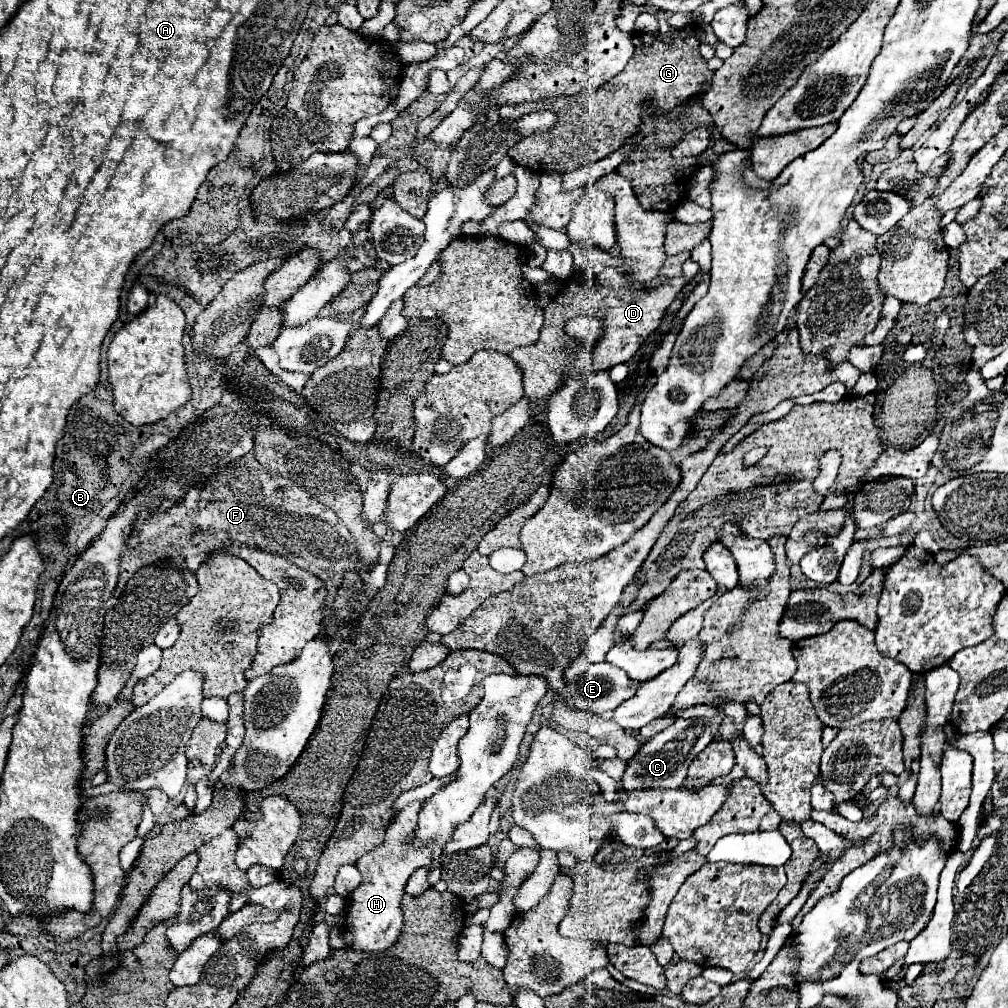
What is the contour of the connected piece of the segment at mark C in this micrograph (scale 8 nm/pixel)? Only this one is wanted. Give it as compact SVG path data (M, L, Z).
M678 718L672 726L668 726L660 734L652 736L650 740L646 740L640 746L640 750L636 752L636 756L632 756L632 760L628 760L628 768L620 780L620 788L624 788L624 792L648 790L648 788L664 788L664 790L680 788L680 784L684 782L684 778L688 774L690 762L710 742L712 742L712 734L710 734L708 718L690 718L690 720Z

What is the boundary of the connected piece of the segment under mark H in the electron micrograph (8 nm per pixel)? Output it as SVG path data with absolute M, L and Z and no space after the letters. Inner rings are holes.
M424 800L406 804L386 830L384 844L368 852L358 860L358 870L362 872L362 884L348 896L346 930L354 934L352 948L366 952L380 952L390 948L402 930L402 910L400 900L404 896L404 886L414 870L430 868L432 854L428 848L414 846L412 832L418 828L418 812L424 808Z

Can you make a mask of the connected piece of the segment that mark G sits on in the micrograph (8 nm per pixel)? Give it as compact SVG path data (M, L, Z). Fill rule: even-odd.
M696 22L684 28L670 28L670 44L666 44L660 32L634 32L634 56L626 64L624 72L616 74L608 84L594 92L580 92L574 96L560 96L554 100L526 102L518 106L502 106L500 116L506 120L518 120L528 112L550 110L558 116L558 122L548 128L548 132L534 132L524 140L518 140L508 156L520 164L528 166L536 174L544 172L570 172L580 166L598 162L618 150L628 136L634 136L640 126L642 100L652 100L652 104L664 112L670 112L678 104L702 92L702 84L712 84L714 72L708 68L706 60L700 56L698 46L698 26Z

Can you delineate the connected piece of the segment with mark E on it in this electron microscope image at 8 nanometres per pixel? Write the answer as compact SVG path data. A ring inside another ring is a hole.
M584 652L568 662L564 668L564 682L568 684L568 692L572 692L572 702L578 710L588 710L598 716L616 710L624 700L632 698L632 694L640 688L640 684L632 682L624 670L608 664L608 662L590 662Z

